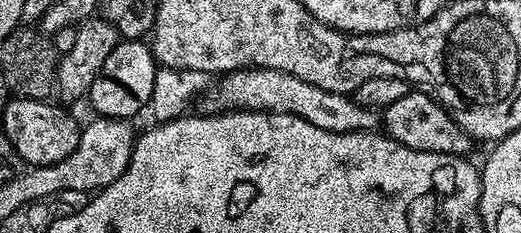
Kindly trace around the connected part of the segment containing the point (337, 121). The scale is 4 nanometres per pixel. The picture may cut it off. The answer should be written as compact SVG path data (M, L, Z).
M233 68L221 79L217 89L212 87L207 90L203 101L205 114L237 109L289 113L314 123L314 127L322 127L326 131L335 133L369 131L368 129L374 128L375 125L377 128L382 121L381 114L377 110L359 105L355 96L334 91L322 91L322 87L314 87L314 83L306 83L306 79L298 79L298 75L290 75L281 69Z

